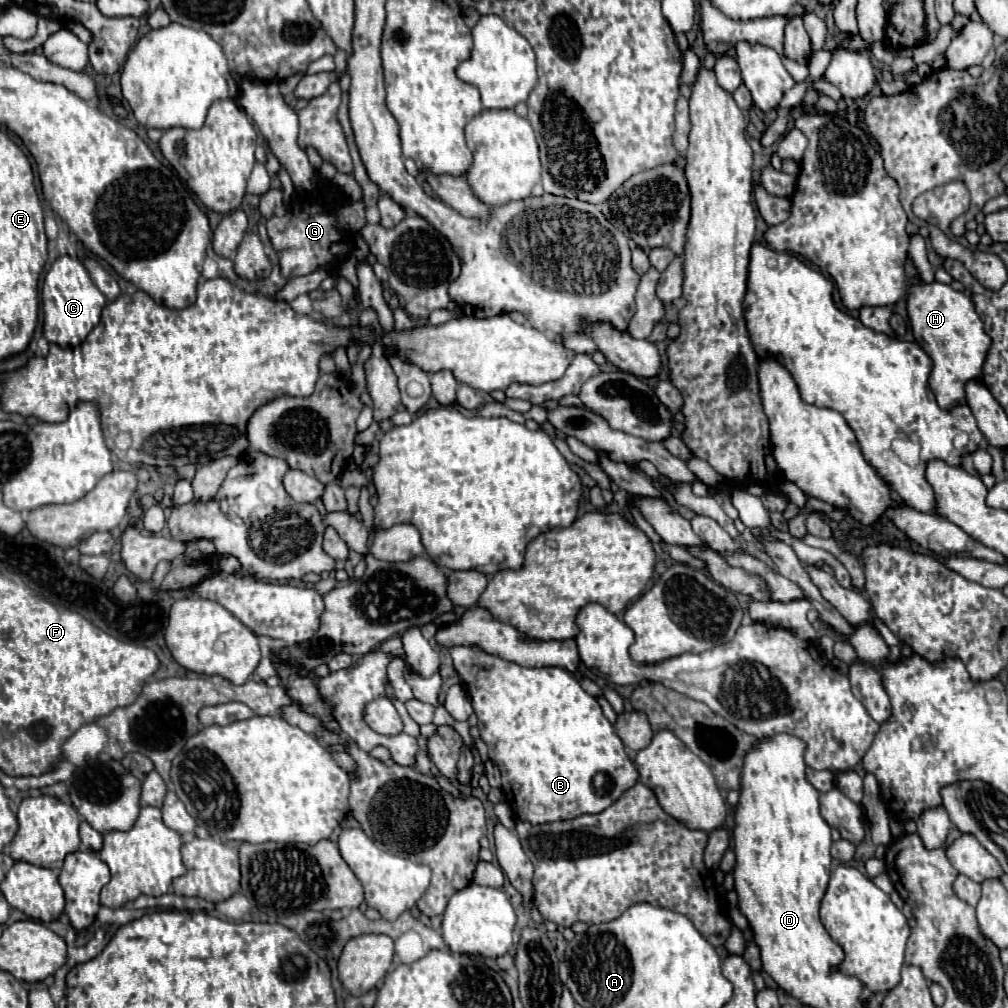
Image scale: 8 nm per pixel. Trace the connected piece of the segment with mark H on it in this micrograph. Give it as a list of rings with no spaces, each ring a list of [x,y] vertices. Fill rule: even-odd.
[[[921,282],[919,286],[909,288],[907,314],[915,342],[923,344],[923,350],[933,360],[929,384],[935,392],[939,406],[943,410],[951,410],[955,406],[967,404],[965,384],[969,380],[979,380],[983,376],[983,362],[991,346],[991,338],[983,330],[983,320],[977,316],[971,298],[939,282]]]

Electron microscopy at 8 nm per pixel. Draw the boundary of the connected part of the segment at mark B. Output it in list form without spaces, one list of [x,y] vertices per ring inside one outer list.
[[[455,646],[449,650],[451,652],[451,658],[453,658],[453,666],[461,678],[461,684],[467,688],[467,692],[471,694],[471,700],[473,700],[473,710],[479,718],[477,722],[477,728],[481,732],[481,740],[485,742],[487,746],[487,754],[489,758],[499,766],[501,770],[501,780],[503,780],[503,798],[507,800],[507,804],[513,808],[515,816],[519,820],[527,820],[531,824],[545,824],[545,822],[557,822],[557,820],[571,820],[571,818],[577,818],[581,814],[597,814],[601,812],[603,808],[611,806],[625,790],[629,790],[637,780],[639,780],[639,772],[637,768],[633,766],[633,762],[627,758],[627,752],[625,752],[625,746],[623,742],[619,740],[619,736],[615,734],[615,728],[609,724],[609,720],[603,716],[601,712],[601,706],[597,702],[597,698],[589,696],[579,680],[569,674],[567,670],[563,668],[525,668],[525,666],[519,666],[515,662],[507,662],[503,658],[497,658],[497,656],[491,656],[479,648],[463,648],[463,646]]]

